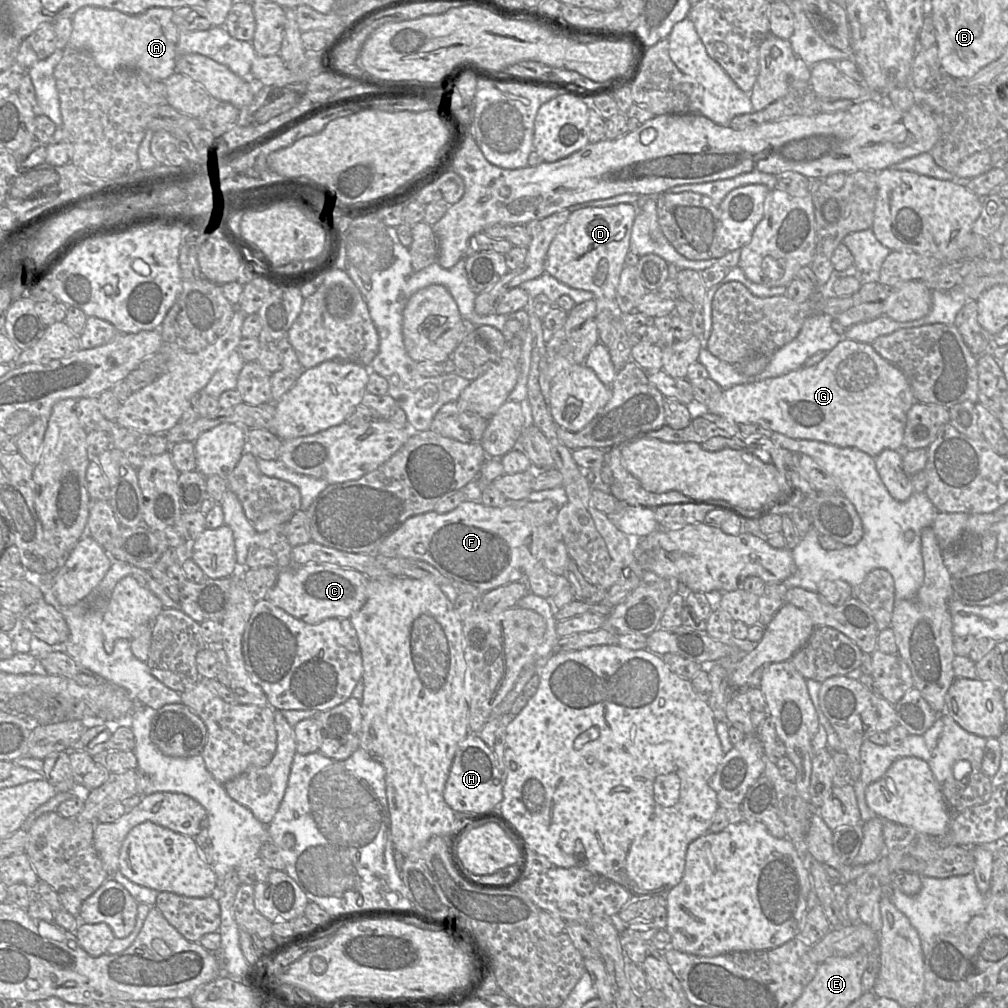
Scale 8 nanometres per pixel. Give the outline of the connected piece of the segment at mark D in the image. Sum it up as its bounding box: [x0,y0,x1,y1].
[544,204,637,344]

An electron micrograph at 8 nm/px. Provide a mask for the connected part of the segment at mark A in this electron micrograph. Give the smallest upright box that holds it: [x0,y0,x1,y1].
[68,6,179,81]

